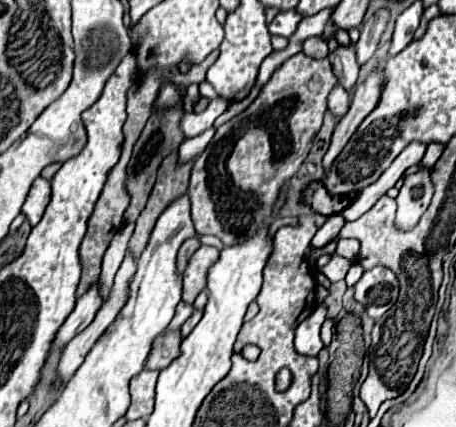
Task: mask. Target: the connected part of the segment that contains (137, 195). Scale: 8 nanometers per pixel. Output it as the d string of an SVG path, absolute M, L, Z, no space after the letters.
M172 108L172 110L164 112L162 116L154 116L152 120L146 122L140 138L136 140L134 152L132 152L132 158L130 158L130 164L126 168L126 190L130 194L130 206L124 212L124 222L126 224L128 222L134 222L136 216L146 206L146 200L150 198L150 192L152 192L154 182L156 182L156 172L158 172L164 156L170 154L170 152L174 152L174 150L178 150L180 142L184 140L184 134L178 128L180 116L182 116L182 110L180 108Z

